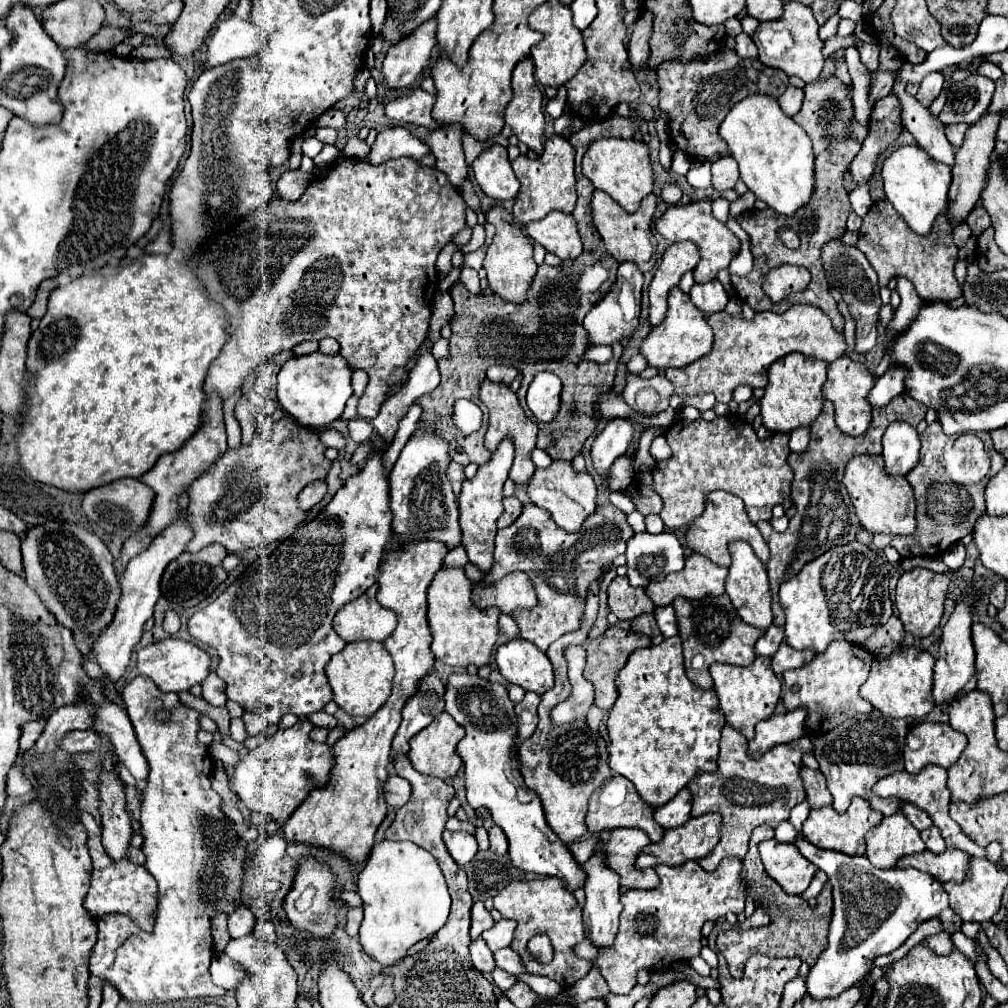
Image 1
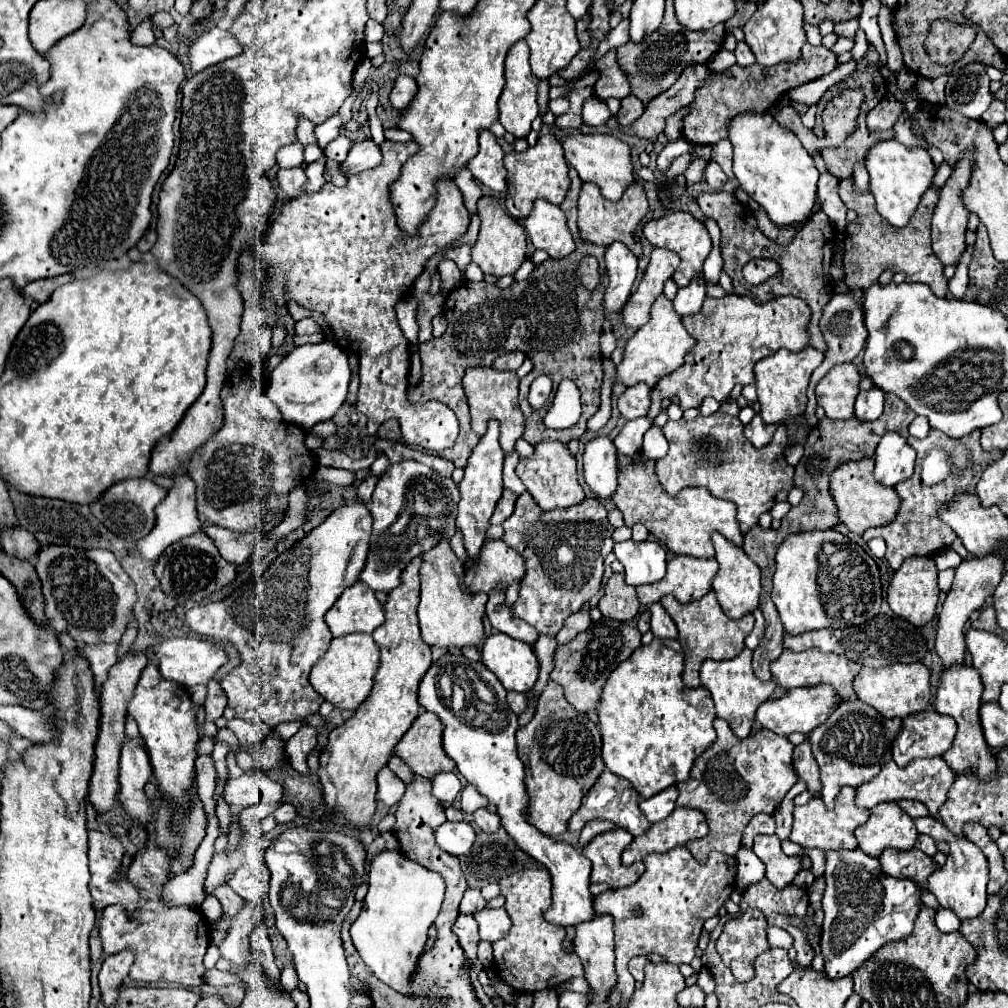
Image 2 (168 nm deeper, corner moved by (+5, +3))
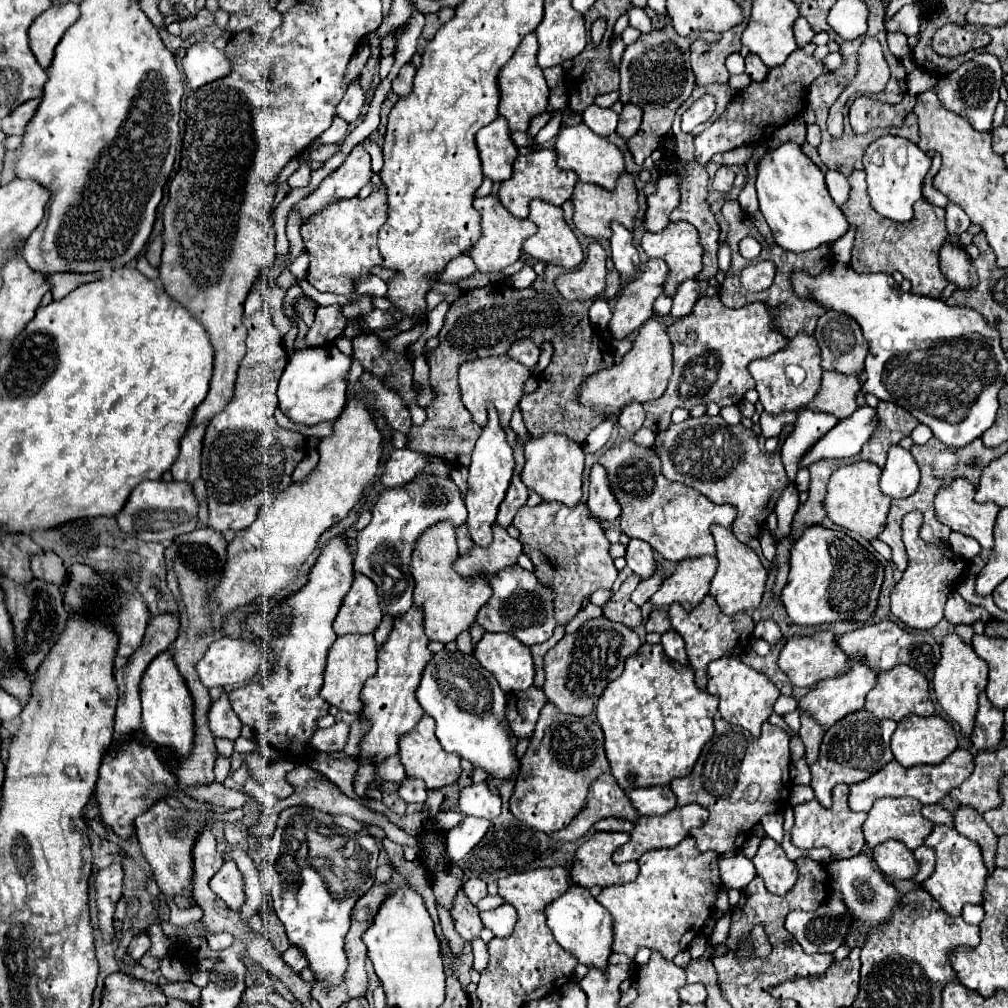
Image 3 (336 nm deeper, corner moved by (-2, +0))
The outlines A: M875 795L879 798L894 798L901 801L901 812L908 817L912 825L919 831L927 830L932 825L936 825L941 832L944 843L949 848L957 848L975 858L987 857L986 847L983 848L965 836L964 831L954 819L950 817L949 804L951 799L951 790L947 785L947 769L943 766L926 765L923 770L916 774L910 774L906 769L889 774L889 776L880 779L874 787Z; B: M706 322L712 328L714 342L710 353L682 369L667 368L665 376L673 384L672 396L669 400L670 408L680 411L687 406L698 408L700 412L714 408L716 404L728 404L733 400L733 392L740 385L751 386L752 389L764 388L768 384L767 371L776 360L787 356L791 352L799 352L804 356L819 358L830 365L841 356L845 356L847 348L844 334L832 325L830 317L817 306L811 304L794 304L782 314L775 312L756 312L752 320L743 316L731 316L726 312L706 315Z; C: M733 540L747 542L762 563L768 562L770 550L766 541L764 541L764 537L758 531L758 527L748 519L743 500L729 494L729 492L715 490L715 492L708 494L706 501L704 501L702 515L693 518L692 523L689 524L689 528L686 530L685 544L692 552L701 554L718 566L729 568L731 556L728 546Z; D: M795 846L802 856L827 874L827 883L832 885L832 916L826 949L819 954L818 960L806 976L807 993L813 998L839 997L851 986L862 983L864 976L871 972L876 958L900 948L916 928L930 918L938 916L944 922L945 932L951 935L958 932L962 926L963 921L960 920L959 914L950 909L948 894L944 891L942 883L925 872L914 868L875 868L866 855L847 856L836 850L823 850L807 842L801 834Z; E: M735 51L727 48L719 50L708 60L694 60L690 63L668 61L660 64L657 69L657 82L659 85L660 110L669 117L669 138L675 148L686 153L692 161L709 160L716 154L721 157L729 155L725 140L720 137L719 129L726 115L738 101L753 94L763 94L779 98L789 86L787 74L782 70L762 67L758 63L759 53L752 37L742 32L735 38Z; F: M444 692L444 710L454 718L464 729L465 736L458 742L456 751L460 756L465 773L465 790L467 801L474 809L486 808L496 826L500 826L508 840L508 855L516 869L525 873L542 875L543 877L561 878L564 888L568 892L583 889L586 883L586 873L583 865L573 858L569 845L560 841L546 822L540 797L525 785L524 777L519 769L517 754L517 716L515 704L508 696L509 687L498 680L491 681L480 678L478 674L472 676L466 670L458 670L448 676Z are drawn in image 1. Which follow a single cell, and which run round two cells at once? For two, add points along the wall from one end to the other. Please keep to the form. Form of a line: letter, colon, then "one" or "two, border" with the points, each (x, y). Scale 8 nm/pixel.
A: two, border (901, 801), (909, 801), (922, 809), (933, 824)
B: one
C: one
D: one
E: two, border (735, 50), (741, 57), (754, 59), (757, 62)
F: one

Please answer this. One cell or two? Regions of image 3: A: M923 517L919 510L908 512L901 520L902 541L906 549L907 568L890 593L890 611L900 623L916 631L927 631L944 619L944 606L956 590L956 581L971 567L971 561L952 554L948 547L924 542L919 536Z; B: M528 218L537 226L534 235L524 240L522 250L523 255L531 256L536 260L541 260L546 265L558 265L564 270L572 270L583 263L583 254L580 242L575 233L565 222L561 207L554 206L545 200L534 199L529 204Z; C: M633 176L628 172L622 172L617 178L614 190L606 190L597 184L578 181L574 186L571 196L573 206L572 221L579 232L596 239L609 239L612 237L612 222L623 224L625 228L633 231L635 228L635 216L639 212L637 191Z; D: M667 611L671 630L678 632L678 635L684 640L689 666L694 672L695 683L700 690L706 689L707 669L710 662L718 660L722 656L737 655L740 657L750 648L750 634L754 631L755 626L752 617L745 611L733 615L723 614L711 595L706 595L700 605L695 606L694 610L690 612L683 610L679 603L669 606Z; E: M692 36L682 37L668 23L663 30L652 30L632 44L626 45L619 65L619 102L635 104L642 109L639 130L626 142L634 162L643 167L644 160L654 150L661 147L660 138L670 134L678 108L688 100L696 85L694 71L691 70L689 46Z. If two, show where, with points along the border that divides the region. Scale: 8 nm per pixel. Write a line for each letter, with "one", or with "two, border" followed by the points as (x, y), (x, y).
A: one
B: one
C: one
D: one
E: one

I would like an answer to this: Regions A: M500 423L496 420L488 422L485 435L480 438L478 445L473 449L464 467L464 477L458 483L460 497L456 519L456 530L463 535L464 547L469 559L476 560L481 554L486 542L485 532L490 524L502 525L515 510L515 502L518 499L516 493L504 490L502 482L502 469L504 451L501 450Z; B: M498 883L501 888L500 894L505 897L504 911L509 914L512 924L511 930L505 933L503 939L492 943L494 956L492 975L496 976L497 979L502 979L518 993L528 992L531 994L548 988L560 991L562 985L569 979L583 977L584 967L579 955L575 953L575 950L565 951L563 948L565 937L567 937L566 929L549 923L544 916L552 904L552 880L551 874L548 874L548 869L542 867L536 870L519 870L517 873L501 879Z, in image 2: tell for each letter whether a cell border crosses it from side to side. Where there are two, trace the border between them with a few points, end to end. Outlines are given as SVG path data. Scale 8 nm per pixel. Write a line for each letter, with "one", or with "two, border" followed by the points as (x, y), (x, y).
A: two, border (504, 490), (500, 494), (492, 512), (489, 520), (490, 523)
B: one

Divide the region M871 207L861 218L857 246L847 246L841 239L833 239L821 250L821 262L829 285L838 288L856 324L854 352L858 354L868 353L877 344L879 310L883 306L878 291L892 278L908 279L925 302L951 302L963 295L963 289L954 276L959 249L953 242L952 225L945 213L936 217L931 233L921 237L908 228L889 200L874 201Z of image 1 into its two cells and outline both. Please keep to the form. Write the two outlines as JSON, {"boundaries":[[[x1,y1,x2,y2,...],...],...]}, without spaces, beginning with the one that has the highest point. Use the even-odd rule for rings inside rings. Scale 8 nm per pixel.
{"boundaries":[[[889,200,874,201,871,207,868,214,861,218,857,248,876,272,879,288,887,286,892,278,902,277,913,284,916,293,925,302,951,302,963,295,963,289,954,276,959,249,953,242,952,225,945,213,936,217,931,233,921,237,908,228]],[[833,239,825,243,821,250,821,262,829,285,838,288,841,298,849,306,849,313,856,324,856,339,854,352,866,354,874,348,879,335,879,310,883,306,880,302,879,286,876,272,873,270,864,253,857,246,844,245,841,239]]]}

